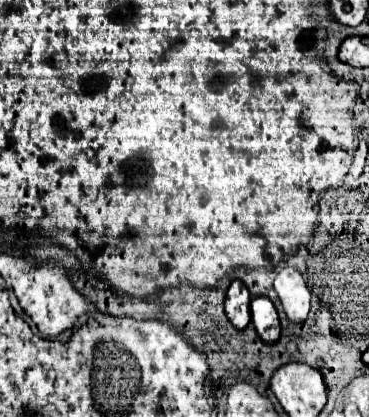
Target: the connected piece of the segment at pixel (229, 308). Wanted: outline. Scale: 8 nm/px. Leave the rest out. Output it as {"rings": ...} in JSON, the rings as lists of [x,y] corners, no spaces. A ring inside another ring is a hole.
{"rings":[[[232,280],[226,292],[226,316],[238,328],[244,330],[250,322],[250,292],[242,280]]]}

